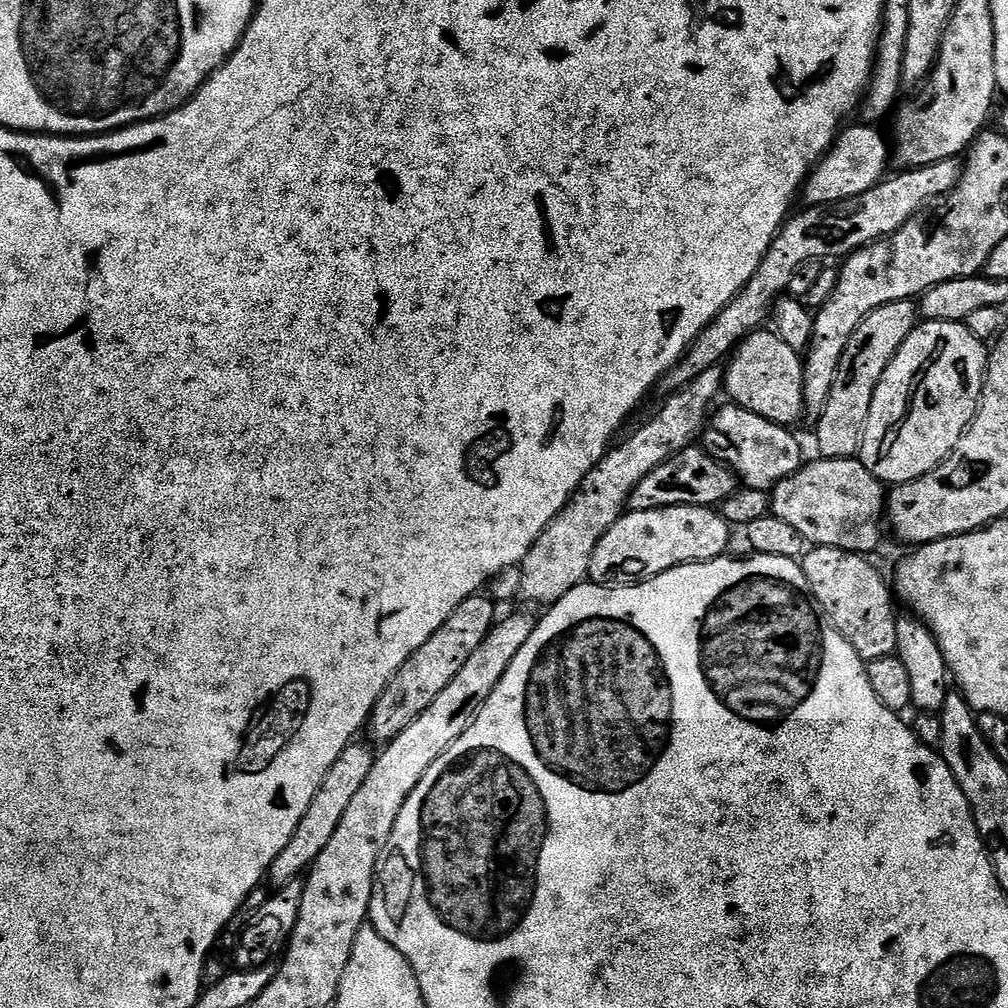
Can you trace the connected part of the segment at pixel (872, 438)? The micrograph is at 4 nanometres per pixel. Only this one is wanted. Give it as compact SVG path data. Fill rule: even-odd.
M929 320L917 323L910 338L906 338L906 342L902 342L898 354L894 354L890 366L886 366L886 370L874 390L874 402L870 402L870 418L868 425L864 427L864 441L860 443L858 453L858 459L864 463L866 470L870 470L870 474L874 474L874 478L885 486L905 484L933 472L956 449L962 434L976 417L976 408L980 404L980 395L984 389L984 373L988 371L988 358L989 353L986 351L985 341L974 338L974 334L970 334L967 323L955 324L954 322L930 322Z

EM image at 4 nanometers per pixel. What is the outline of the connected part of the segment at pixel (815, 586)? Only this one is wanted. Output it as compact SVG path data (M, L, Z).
M813 547L805 551L802 567L806 582L824 611L824 617L854 646L865 662L886 658L896 650L896 622L898 612L892 609L894 592L884 581L884 576L859 552L847 552L837 548Z

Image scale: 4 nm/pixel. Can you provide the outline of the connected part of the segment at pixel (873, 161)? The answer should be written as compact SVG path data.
M867 122L859 123L849 123L841 127L840 135L832 143L832 147L825 156L820 157L812 173L804 179L802 200L805 200L803 203L807 207L842 202L846 198L858 198L858 194L866 194L866 190L878 186L880 181L885 179L889 171L888 160L890 164L889 143L887 146L884 142L879 127Z

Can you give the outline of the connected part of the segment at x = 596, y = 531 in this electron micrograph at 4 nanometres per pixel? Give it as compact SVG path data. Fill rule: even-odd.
M720 366L706 370L706 374L698 374L694 382L679 392L671 393L668 401L633 436L609 447L590 474L582 478L568 505L549 522L546 530L542 530L523 564L519 565L522 570L520 596L523 599L528 599L532 604L551 606L588 580L590 558L594 558L594 550L598 542L602 542L606 530L610 530L610 526L625 515L628 496L634 486L638 486L646 474L658 470L662 462L697 443L717 403L716 395L721 395L724 374L725 369Z

